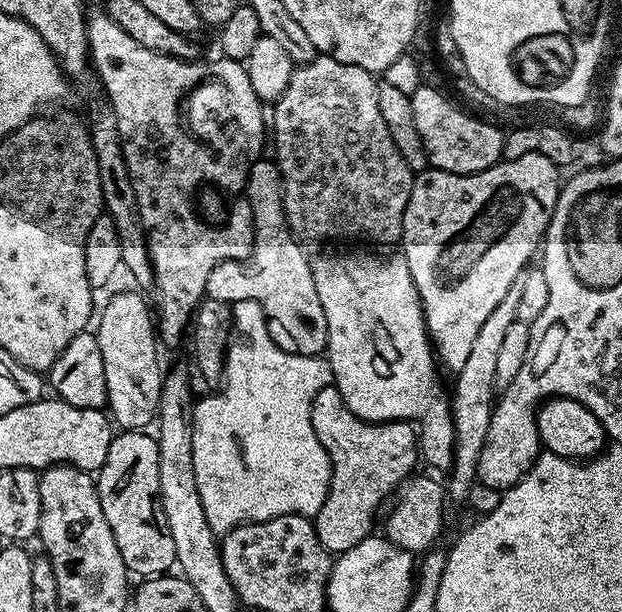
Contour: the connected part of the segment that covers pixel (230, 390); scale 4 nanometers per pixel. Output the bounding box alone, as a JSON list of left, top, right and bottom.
[192,299,334,535]

